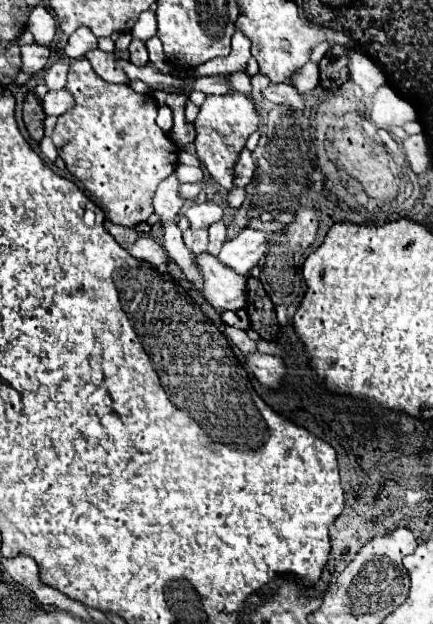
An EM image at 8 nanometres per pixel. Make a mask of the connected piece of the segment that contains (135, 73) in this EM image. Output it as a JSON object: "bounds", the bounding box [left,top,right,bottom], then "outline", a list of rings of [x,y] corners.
{"bounds":[117,60,185,86],"outline":[[[117,60],[119,66],[125,70],[125,74],[129,76],[129,80],[143,80],[145,84],[149,86],[155,86],[155,84],[173,84],[173,86],[181,86],[185,80],[183,78],[175,78],[175,76],[169,76],[169,74],[161,74],[157,72],[155,68],[151,66],[135,66],[131,62],[125,62],[125,60]]]}

